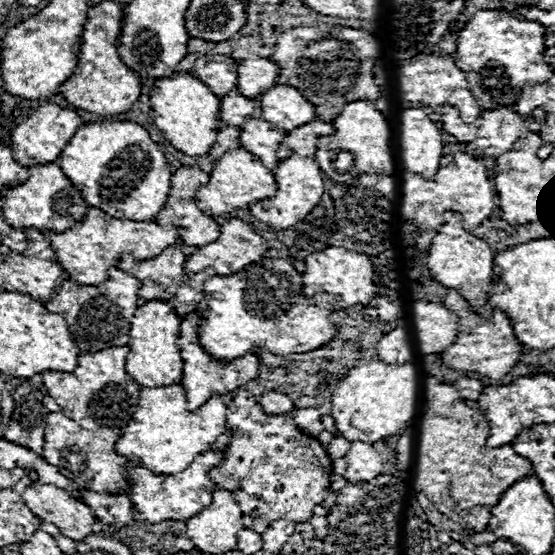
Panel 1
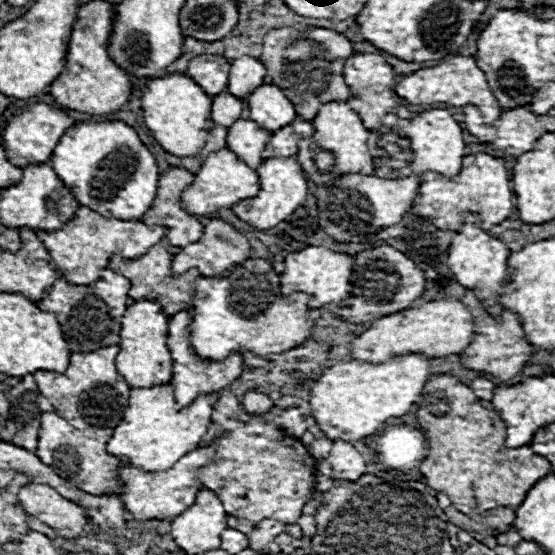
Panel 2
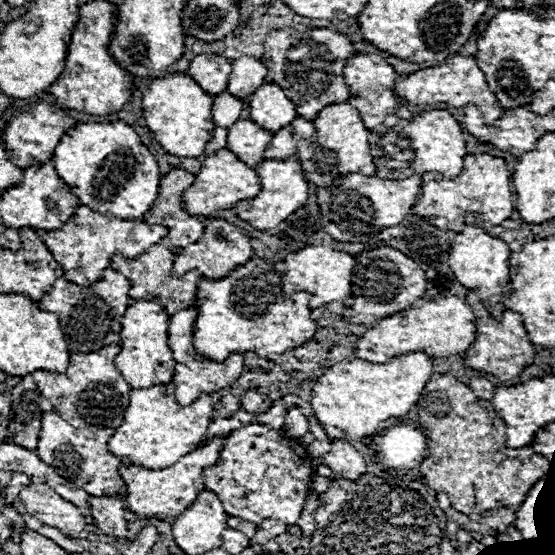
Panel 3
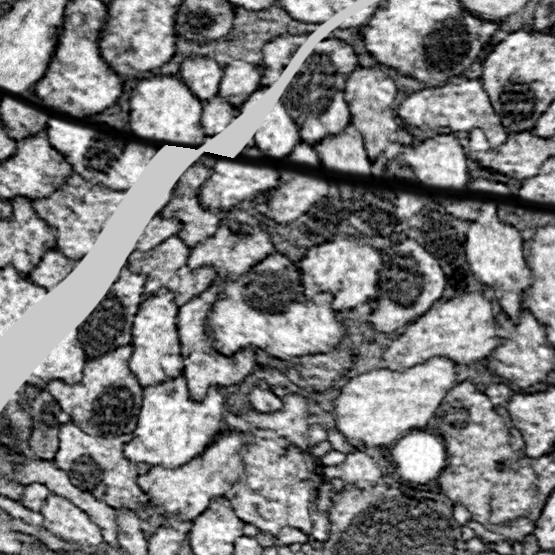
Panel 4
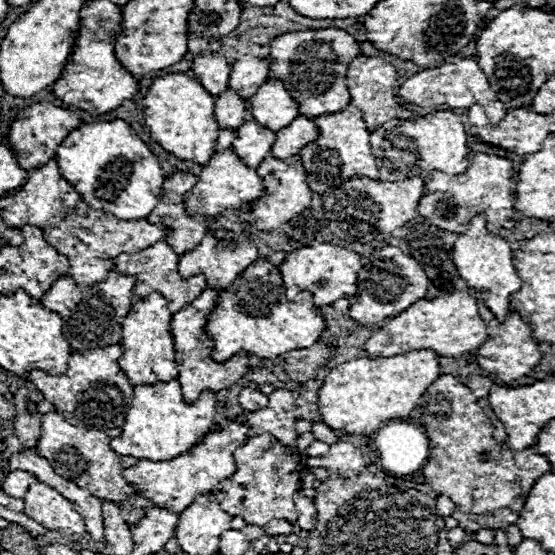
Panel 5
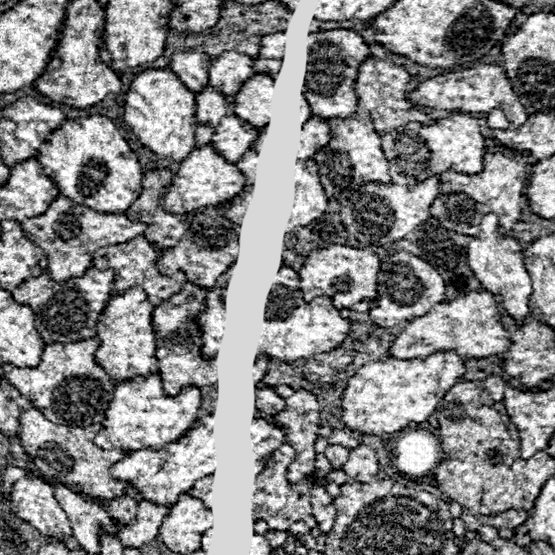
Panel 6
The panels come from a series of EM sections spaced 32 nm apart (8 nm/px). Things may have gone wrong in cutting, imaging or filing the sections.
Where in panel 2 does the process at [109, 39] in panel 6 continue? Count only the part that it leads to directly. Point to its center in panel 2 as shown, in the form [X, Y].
[146, 35]

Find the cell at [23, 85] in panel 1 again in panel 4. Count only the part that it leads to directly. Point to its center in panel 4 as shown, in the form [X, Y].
[16, 53]

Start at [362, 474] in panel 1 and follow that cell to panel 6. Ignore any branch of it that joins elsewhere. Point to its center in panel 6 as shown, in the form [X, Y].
[362, 465]

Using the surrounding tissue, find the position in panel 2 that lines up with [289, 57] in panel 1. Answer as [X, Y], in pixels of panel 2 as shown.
[272, 57]

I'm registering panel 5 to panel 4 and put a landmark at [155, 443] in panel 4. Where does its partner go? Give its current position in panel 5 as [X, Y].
[142, 439]

